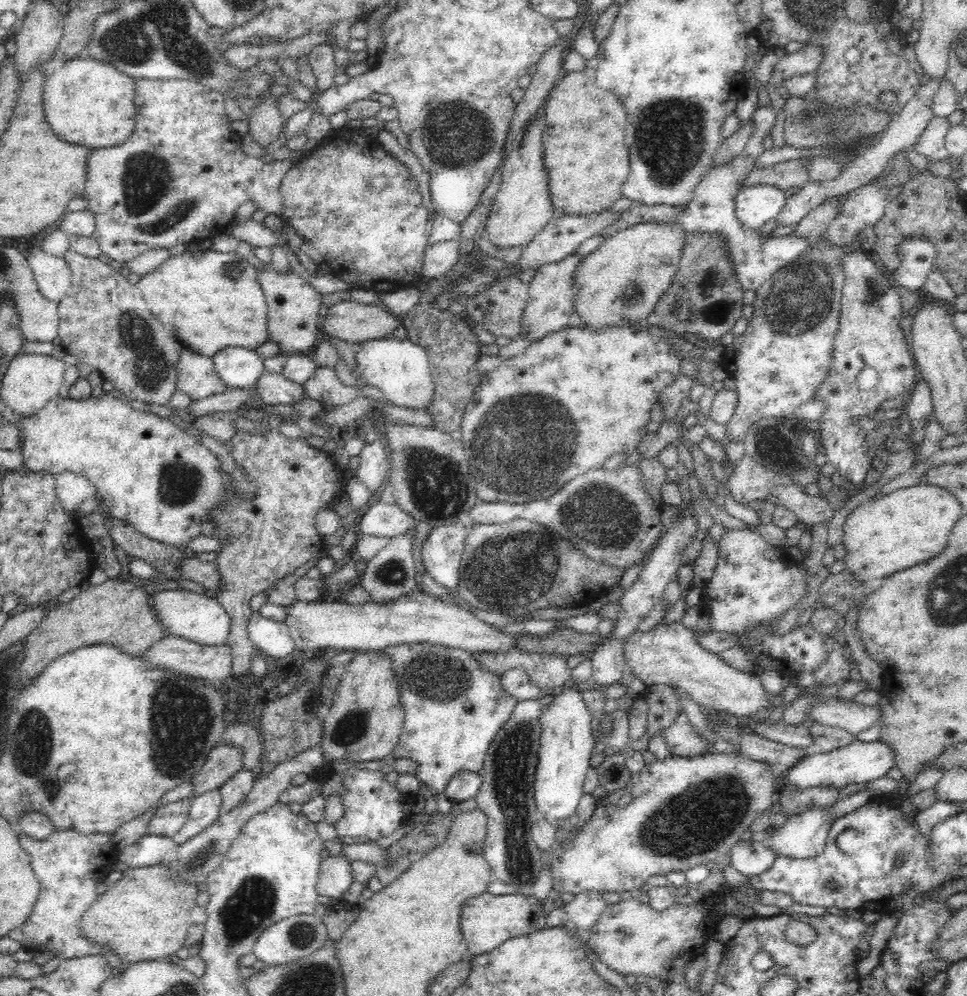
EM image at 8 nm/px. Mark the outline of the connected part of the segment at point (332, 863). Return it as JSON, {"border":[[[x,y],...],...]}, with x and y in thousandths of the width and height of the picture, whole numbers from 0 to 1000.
{"border":[[[340,859],[333,862],[326,893],[331,900],[354,904],[364,887],[363,865],[358,860]]]}

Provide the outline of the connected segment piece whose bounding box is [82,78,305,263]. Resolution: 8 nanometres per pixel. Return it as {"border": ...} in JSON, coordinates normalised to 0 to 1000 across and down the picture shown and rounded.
{"border":[[[142,78],[140,79],[139,107],[141,107],[141,116],[139,116],[139,133],[124,147],[113,147],[110,149],[99,149],[95,151],[91,159],[91,177],[89,177],[89,191],[85,199],[90,203],[93,213],[97,214],[98,231],[96,238],[102,243],[104,253],[113,258],[114,261],[121,261],[129,264],[152,251],[172,249],[176,250],[183,245],[199,244],[209,240],[219,240],[225,236],[234,234],[236,223],[240,221],[245,209],[250,207],[254,201],[261,201],[265,209],[269,209],[276,215],[284,215],[290,218],[292,213],[292,196],[290,196],[290,183],[296,177],[296,174],[305,165],[305,159],[314,158],[313,151],[301,153],[302,160],[298,162],[282,162],[280,165],[273,165],[270,160],[259,159],[249,148],[248,136],[238,130],[239,120],[234,114],[232,107],[232,94],[223,92],[221,89],[199,82],[198,80],[168,80],[166,78]]]}

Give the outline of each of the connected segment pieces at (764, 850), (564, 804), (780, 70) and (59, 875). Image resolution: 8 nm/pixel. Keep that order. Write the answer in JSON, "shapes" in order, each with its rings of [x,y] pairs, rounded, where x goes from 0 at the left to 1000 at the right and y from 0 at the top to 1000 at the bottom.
{"shapes":[[[[763,845],[757,849],[754,856],[755,866],[770,881],[784,880],[799,869],[801,856],[794,852],[788,845]]],[[[583,692],[570,700],[572,704],[558,717],[560,737],[553,775],[553,808],[559,819],[575,828],[575,825],[595,817],[604,797],[604,780],[611,771],[610,758],[619,752],[619,747],[612,739],[612,717],[604,708],[600,694]]],[[[834,44],[825,51],[806,58],[798,69],[798,82],[813,80],[819,76],[843,72],[844,67],[850,62],[851,50],[847,44]]],[[[56,833],[56,836],[49,842],[33,842],[28,838],[20,835],[19,842],[21,850],[27,854],[33,866],[33,874],[41,885],[41,896],[38,906],[34,911],[34,918],[28,923],[26,929],[11,934],[7,939],[8,941],[17,944],[26,952],[35,952],[39,956],[54,956],[63,963],[83,962],[91,959],[107,959],[116,972],[128,971],[128,966],[124,965],[122,958],[114,955],[112,951],[99,949],[93,946],[91,941],[87,941],[83,937],[82,927],[102,899],[99,889],[101,885],[108,881],[105,873],[110,873],[112,869],[119,871],[123,863],[120,864],[122,858],[122,850],[117,847],[117,839],[112,837],[82,837],[77,833]]]]}

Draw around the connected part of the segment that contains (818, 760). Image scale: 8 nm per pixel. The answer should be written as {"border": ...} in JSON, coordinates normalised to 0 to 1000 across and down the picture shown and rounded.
{"border":[[[883,742],[877,749],[858,755],[840,754],[821,766],[812,778],[812,793],[834,793],[838,789],[871,791],[876,787],[892,787],[910,781],[925,771],[925,754],[910,742],[891,745]]]}

